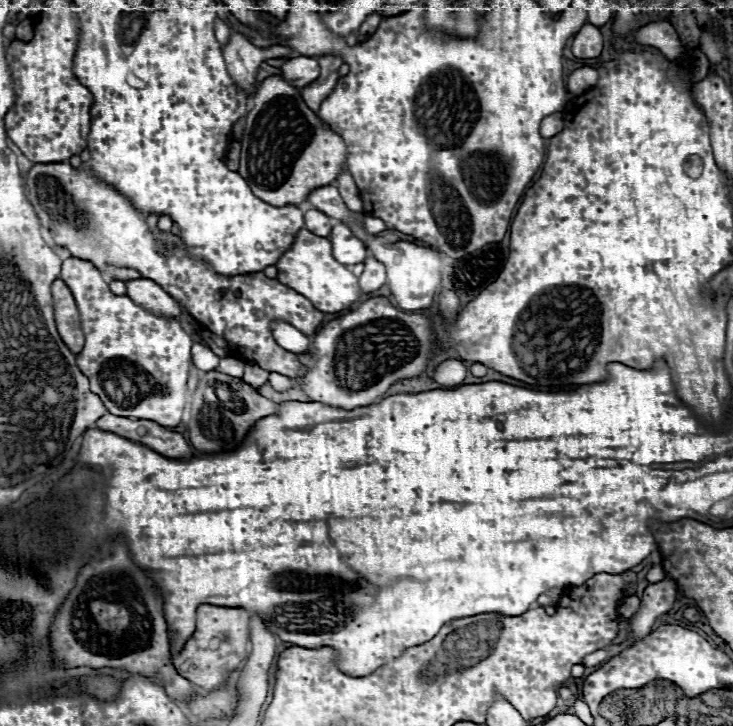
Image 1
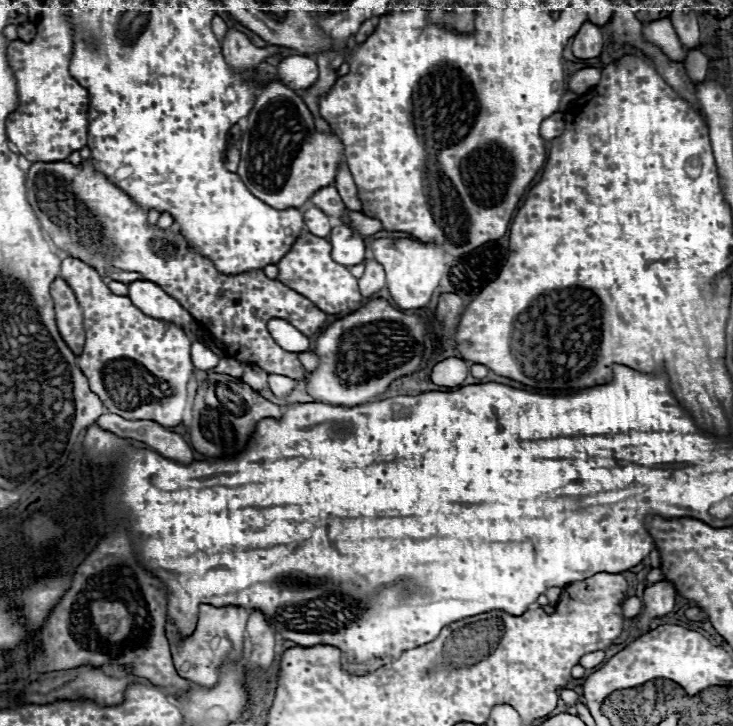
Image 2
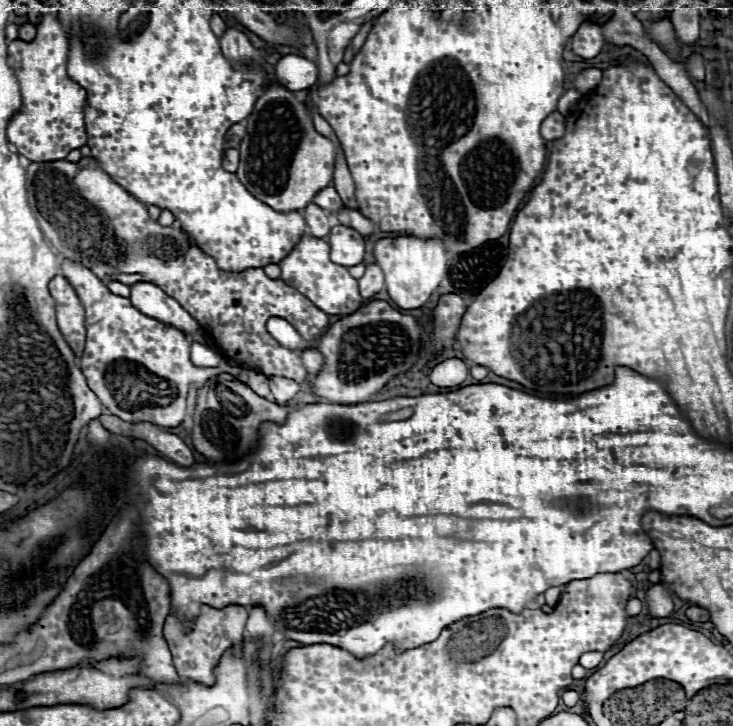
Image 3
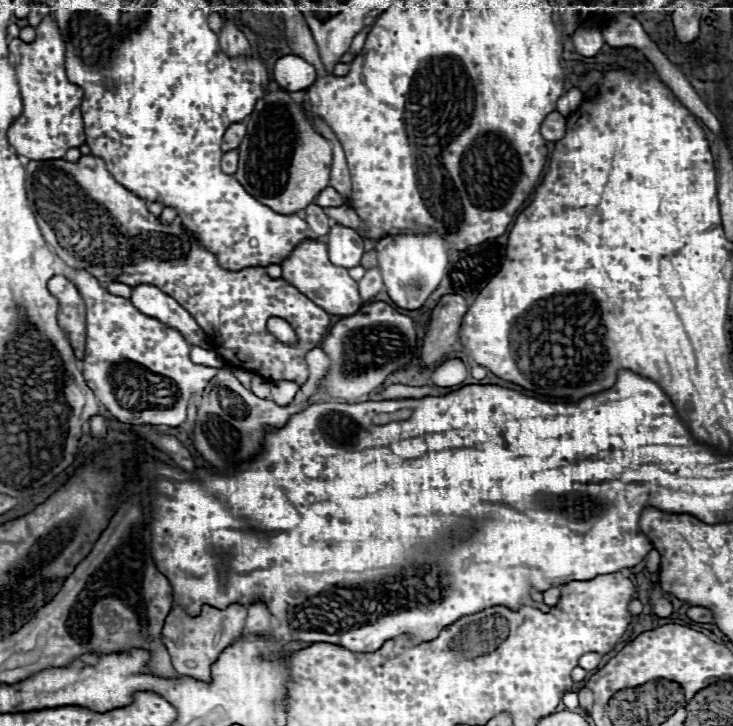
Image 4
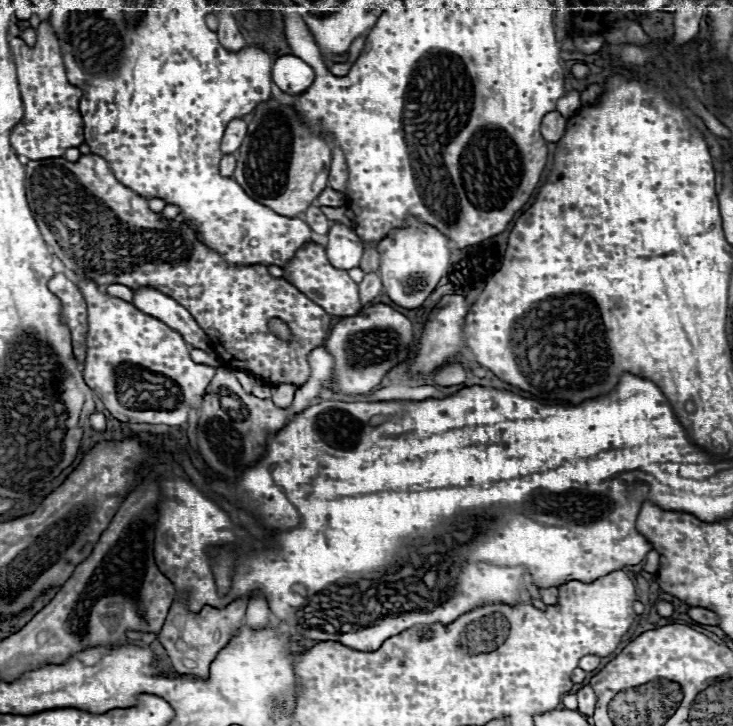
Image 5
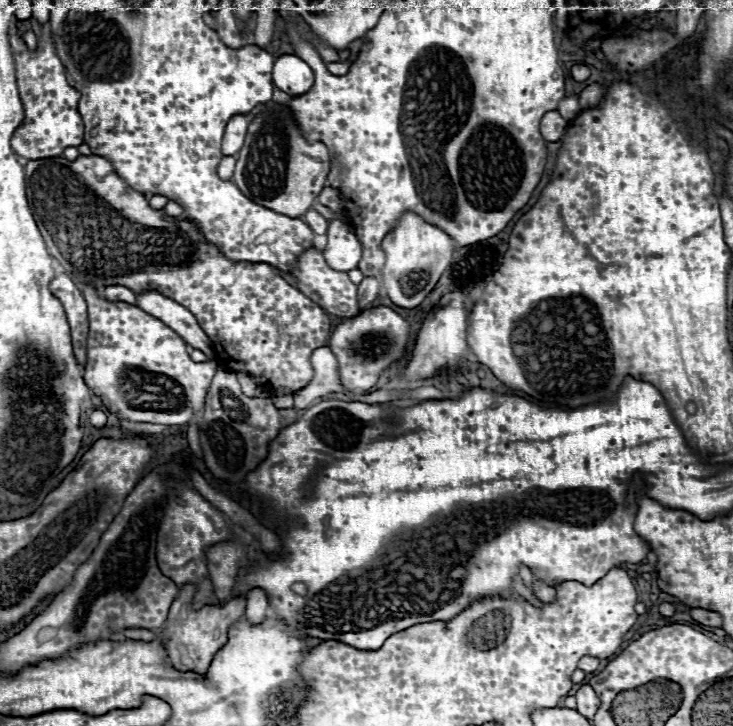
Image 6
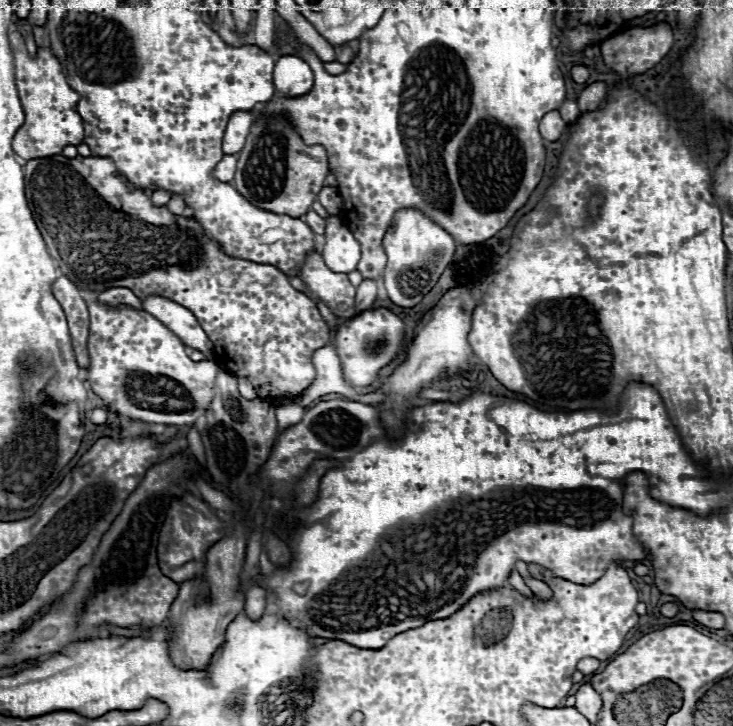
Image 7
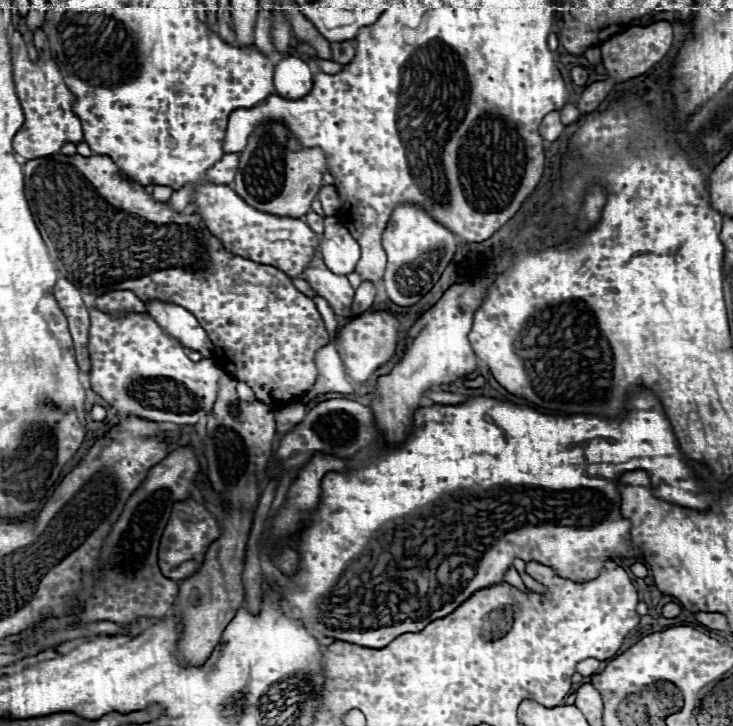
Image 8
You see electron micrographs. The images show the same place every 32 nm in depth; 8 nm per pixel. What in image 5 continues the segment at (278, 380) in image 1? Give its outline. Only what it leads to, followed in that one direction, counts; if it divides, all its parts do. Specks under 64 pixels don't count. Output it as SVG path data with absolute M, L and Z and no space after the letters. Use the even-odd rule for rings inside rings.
M278 384L272 388L272 400L276 406L280 408L288 408L292 404L296 388L292 388L292 384Z

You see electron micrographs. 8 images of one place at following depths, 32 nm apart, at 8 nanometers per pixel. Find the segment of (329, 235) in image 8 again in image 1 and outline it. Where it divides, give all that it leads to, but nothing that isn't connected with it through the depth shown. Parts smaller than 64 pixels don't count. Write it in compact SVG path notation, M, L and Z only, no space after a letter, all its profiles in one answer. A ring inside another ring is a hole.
M344 224L334 226L330 236L334 246L332 254L340 264L358 264L366 258L366 246L358 238L354 238L354 234Z

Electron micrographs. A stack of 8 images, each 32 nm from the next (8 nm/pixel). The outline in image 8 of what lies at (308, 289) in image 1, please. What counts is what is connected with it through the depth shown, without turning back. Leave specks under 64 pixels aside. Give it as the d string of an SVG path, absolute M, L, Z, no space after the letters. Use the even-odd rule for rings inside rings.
M314 256L310 260L302 278L310 284L314 296L322 296L330 304L336 316L344 316L344 318L352 316L354 288L350 286L346 276L330 272L320 256Z

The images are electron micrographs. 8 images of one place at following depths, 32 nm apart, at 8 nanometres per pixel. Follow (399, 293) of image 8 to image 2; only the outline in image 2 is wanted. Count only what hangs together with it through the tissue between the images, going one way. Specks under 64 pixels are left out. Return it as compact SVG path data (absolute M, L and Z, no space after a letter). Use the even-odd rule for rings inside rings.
M370 236L362 238L370 244L374 258L384 266L386 286L394 302L402 310L416 310L428 306L444 272L444 250L436 244L424 244L420 240L408 240L408 238L400 238L394 242L388 238L374 238L374 240Z

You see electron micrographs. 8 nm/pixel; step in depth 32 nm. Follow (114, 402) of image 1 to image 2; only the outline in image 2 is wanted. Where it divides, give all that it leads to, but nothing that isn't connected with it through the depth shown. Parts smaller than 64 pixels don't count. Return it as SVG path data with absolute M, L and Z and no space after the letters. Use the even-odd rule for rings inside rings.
M66 258L62 262L62 274L60 274L68 286L74 290L78 304L84 312L84 330L86 330L86 346L82 354L78 356L78 366L84 372L84 376L90 382L90 390L100 396L100 400L106 404L106 408L112 414L118 414L126 420L152 420L160 426L172 428L182 422L184 406L186 406L186 384L192 376L192 362L190 362L190 338L188 334L168 320L152 318L144 314L140 308L136 308L128 296L116 296L110 292L110 288L102 282L100 274L76 258ZM152 376L158 384L168 386L152 386Z

